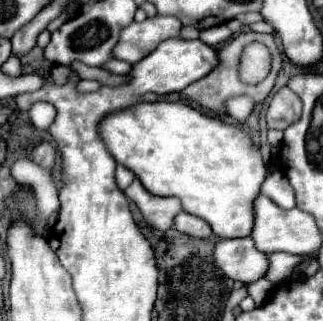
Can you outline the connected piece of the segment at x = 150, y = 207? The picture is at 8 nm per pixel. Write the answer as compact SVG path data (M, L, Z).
M135 178L131 182L131 186L125 190L127 198L133 200L137 204L137 208L141 210L143 218L157 230L169 230L173 226L175 214L181 212L181 202L179 198L161 198L161 196L153 196L149 194L143 184L139 182L139 178Z

